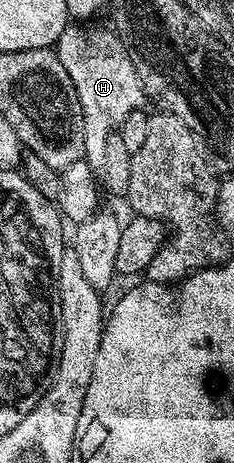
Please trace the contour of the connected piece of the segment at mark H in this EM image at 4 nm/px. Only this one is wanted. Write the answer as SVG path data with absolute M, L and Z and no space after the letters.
M72 22L53 45L55 55L65 65L65 73L69 77L71 86L75 88L77 111L81 116L81 131L88 144L102 145L113 133L113 128L122 123L129 113L140 110L144 106L145 96L143 86L137 77L137 69L133 69L133 61L129 61L127 50L119 41L114 30L106 31L103 27L86 27L86 22Z

